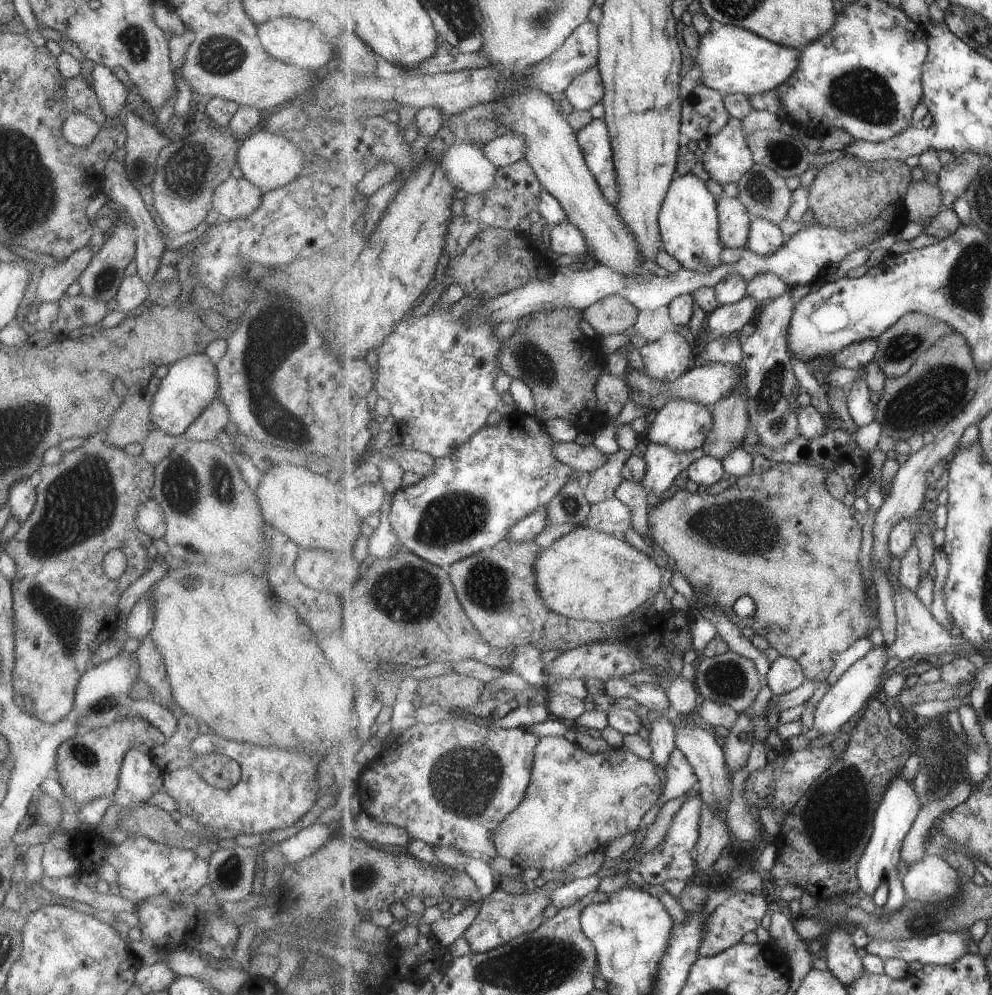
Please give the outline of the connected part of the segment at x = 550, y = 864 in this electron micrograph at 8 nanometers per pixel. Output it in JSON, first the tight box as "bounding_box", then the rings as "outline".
{"bounding_box":[495,735,664,871],"outline":[[[565,735],[542,737],[528,796],[498,827],[495,845],[500,855],[513,860],[524,870],[563,871],[576,864],[579,858],[598,852],[598,848],[602,848],[606,842],[635,833],[644,817],[659,803],[664,791],[659,766],[653,759],[645,759],[628,748],[590,754],[577,742],[570,742]]]}

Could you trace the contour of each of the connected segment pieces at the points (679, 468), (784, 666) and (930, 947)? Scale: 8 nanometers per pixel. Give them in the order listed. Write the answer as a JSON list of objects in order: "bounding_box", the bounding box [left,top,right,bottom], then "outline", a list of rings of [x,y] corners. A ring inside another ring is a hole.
[{"bounding_box":[642,443,706,494],"outline":[[[650,443],[644,456],[649,469],[642,484],[650,494],[664,494],[684,470],[688,470],[706,454],[704,447],[693,451],[677,451],[667,444]]]},{"bounding_box":[768,655,808,695],"outline":[[[782,655],[773,665],[768,681],[776,695],[800,688],[808,680],[807,668],[797,658]]]},{"bounding_box":[866,931,970,965],"outline":[[[944,931],[926,938],[885,941],[871,940],[866,952],[882,959],[901,958],[909,963],[918,960],[924,965],[949,965],[970,953],[970,932]]]}]

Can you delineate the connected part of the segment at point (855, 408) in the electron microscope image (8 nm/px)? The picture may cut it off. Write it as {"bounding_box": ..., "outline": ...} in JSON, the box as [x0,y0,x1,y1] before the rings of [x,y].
{"bounding_box":[848,379,877,426],"outline":[[[867,379],[851,384],[848,393],[850,412],[858,426],[877,420],[876,404],[872,402],[872,389]]]}

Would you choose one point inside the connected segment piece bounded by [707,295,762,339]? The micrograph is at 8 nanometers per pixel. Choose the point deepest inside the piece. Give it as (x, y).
(730, 319)

